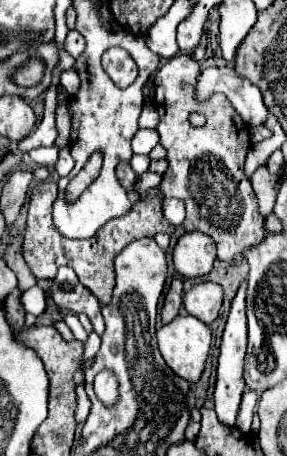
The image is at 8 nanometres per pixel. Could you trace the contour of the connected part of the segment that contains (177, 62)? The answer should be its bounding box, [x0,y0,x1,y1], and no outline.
[154,55,266,261]

